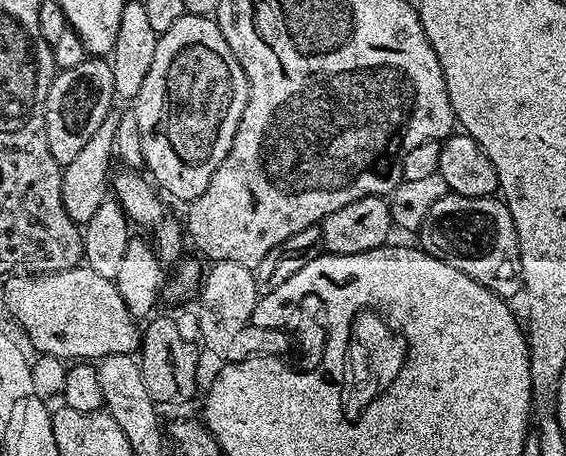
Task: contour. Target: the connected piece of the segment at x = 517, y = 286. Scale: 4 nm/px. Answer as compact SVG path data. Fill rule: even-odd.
M448 193L447 195L441 197L431 209L429 213L426 213L424 223L421 224L417 232L418 246L427 255L432 255L437 257L441 261L445 261L449 265L453 265L453 269L461 269L461 273L465 273L469 277L473 277L473 281L477 281L479 286L489 289L493 294L499 296L501 299L506 299L508 301L514 300L513 297L517 296L523 290L523 277L519 270L521 265L521 249L519 248L519 242L517 241L517 229L513 225L513 217L509 213L506 203L500 201L495 197L488 197L486 199L478 199L477 197L461 197L460 195L453 195Z

